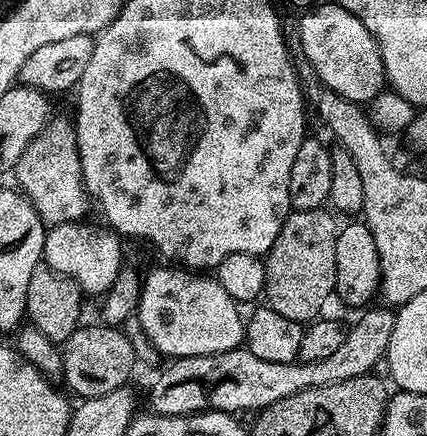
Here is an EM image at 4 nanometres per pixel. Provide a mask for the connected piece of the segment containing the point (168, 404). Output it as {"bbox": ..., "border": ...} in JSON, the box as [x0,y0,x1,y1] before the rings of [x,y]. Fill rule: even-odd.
{"bbox":[149,306,395,416],"border":[[[370,306],[361,313],[362,317],[347,327],[346,337],[337,350],[329,358],[320,362],[264,362],[264,358],[256,358],[245,347],[234,348],[231,352],[221,352],[215,356],[183,356],[169,361],[170,364],[154,380],[150,388],[149,411],[158,416],[191,416],[193,412],[242,412],[257,413],[259,410],[272,406],[272,402],[280,402],[280,398],[288,398],[288,394],[296,394],[300,390],[308,390],[316,386],[328,386],[336,382],[344,382],[348,378],[369,376],[374,371],[376,362],[380,362],[388,350],[388,342],[392,338],[392,326],[395,313],[389,307],[374,308]]]}

